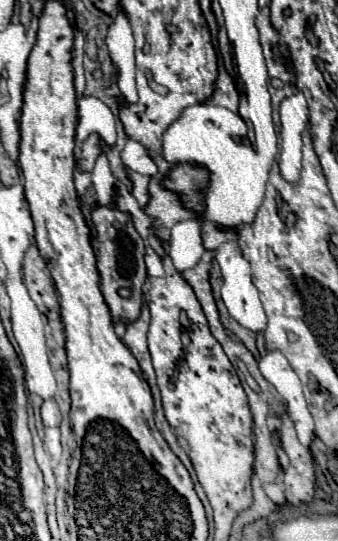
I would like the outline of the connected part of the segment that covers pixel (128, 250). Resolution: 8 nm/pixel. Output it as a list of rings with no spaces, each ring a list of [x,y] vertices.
[[[96,207],[92,211],[92,221],[96,227],[98,239],[98,273],[100,273],[100,289],[104,301],[110,309],[112,321],[132,323],[140,315],[142,307],[142,285],[146,281],[146,265],[144,265],[144,241],[134,229],[134,221],[128,213],[112,207]]]

